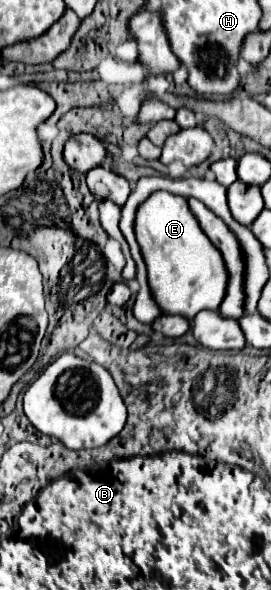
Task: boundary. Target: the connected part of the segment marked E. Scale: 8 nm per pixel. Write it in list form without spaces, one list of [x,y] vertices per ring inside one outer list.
[[[164,190],[154,192],[138,208],[134,232],[148,268],[152,298],[164,314],[180,314],[192,320],[200,310],[218,310],[226,292],[228,272],[222,254],[192,216],[186,198]]]

